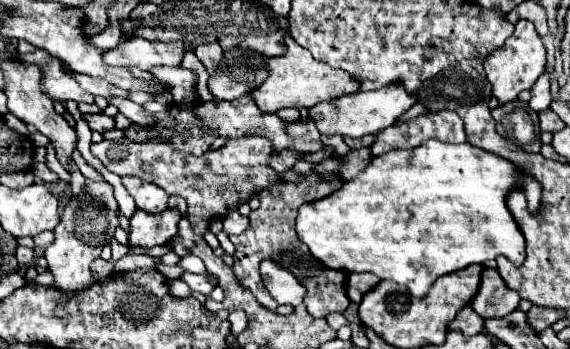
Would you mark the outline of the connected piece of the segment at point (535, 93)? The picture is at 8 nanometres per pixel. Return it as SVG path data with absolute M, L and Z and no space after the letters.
M543 73L537 83L533 85L531 89L531 101L529 101L529 107L533 111L545 111L547 107L551 105L551 93L549 93L549 75Z

